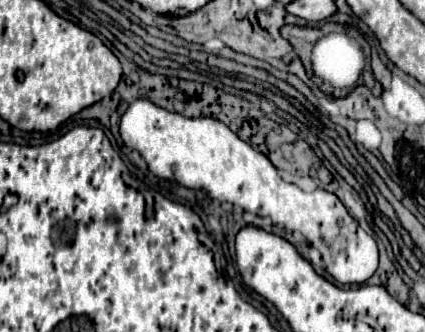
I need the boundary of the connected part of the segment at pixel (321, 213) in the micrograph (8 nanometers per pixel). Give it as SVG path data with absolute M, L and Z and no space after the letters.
M137 98L135 102L129 104L125 114L121 116L119 134L125 146L135 148L143 156L143 160L147 162L149 170L155 176L173 180L185 188L205 190L207 196L213 200L227 200L231 204L241 206L243 210L253 210L253 214L257 216L269 216L273 222L283 224L287 230L301 232L327 260L327 272L338 284L363 284L375 274L379 262L377 242L349 216L341 200L335 194L329 194L325 190L303 192L299 186L285 182L265 154L253 150L247 142L243 142L237 134L233 134L223 122L215 118L185 118L177 112L167 112L145 98Z

